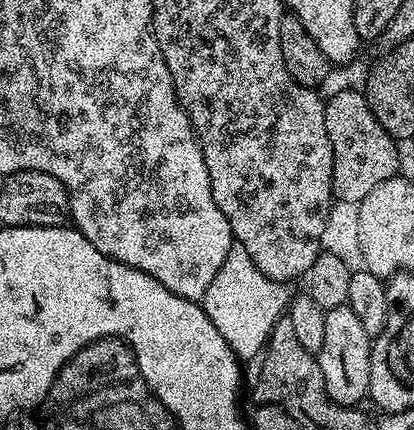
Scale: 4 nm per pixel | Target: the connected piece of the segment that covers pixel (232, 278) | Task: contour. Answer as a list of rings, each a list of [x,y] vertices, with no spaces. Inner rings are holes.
[[[235,243],[226,255],[226,263],[222,263],[218,275],[214,275],[214,283],[210,283],[202,298],[206,315],[212,320],[214,327],[218,327],[222,339],[226,339],[226,343],[240,359],[259,358],[263,354],[268,338],[280,322],[276,315],[280,302],[281,295],[276,292],[273,282],[264,277],[258,267],[254,267],[250,255],[246,255],[246,247]]]

